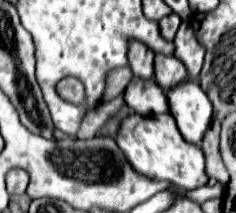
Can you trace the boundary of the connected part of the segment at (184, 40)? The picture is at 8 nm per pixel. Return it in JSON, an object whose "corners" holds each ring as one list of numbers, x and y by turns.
{"corners":[[182,22,180,30,174,38,174,44,176,44,174,56,184,62,186,70,190,72,190,78,198,80,200,70,202,70,202,60,204,60,204,48,198,44,192,28,186,22]]}

